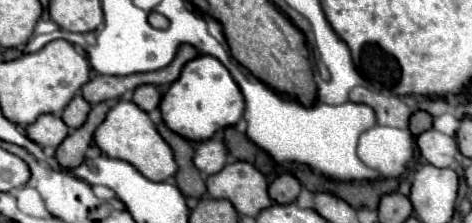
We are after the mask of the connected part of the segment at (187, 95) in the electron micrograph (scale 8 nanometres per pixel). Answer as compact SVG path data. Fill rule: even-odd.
M199 55L185 63L179 79L171 83L169 91L163 95L159 109L163 115L165 125L181 135L187 141L199 143L215 137L225 127L237 125L243 115L243 95L229 71L221 61L211 55Z

